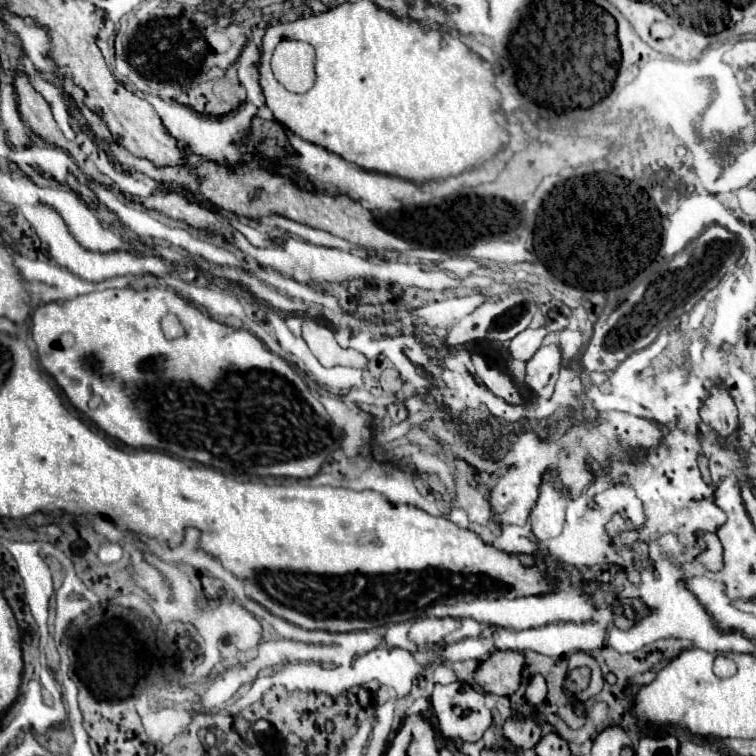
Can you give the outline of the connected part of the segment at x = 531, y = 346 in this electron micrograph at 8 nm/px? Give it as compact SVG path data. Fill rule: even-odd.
M545 326L523 330L523 332L517 334L517 336L511 340L511 344L509 344L511 356L513 356L515 360L527 362L527 360L537 352L537 348L541 346L545 334L547 334L547 328L545 328Z

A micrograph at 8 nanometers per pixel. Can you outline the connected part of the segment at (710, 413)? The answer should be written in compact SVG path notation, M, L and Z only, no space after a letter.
M715 382L707 390L707 398L703 400L703 406L701 406L701 418L719 436L729 436L739 428L735 402L729 396L729 390L723 386L723 382Z

